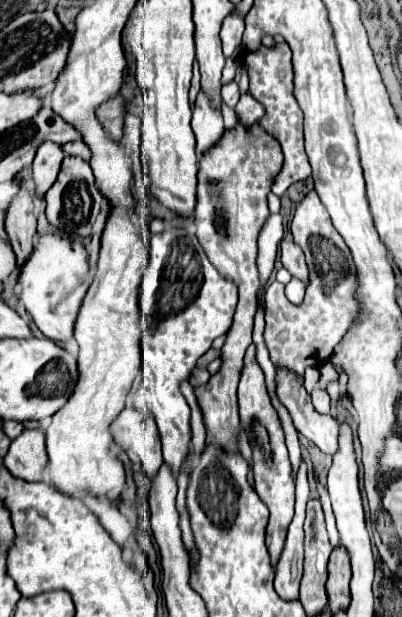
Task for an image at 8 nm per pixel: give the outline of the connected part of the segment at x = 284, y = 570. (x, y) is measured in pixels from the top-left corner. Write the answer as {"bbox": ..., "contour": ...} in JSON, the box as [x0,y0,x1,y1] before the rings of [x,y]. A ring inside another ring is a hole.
{"bbox":[274,463,308,599],"contour":[[[302,463],[298,471],[298,481],[296,481],[296,515],[288,527],[288,537],[286,545],[282,551],[282,557],[276,567],[276,579],[274,579],[274,589],[276,593],[286,599],[298,599],[298,589],[300,589],[300,575],[302,575],[302,565],[304,565],[304,517],[306,517],[306,501],[308,501],[308,481],[306,481],[306,465]]]}

